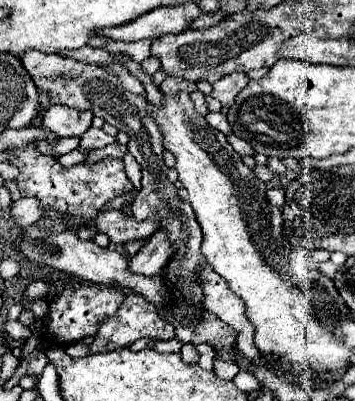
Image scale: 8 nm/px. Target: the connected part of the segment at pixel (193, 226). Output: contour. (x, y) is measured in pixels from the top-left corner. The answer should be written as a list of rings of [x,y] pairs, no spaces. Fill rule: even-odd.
[[[36,49],[26,51],[20,59],[26,71],[30,73],[32,81],[36,83],[36,87],[48,95],[50,105],[66,105],[72,109],[92,111],[92,115],[102,117],[106,123],[114,125],[118,131],[124,131],[130,137],[128,151],[142,167],[142,189],[134,199],[132,213],[138,221],[144,221],[150,215],[158,215],[160,219],[158,229],[168,233],[172,247],[170,261],[158,275],[160,281],[166,285],[166,291],[170,293],[170,301],[166,303],[166,307],[158,307],[158,315],[170,325],[202,321],[202,317],[206,315],[204,289],[200,279],[202,259],[204,259],[200,253],[202,231],[190,203],[178,195],[176,185],[170,183],[170,179],[166,177],[166,165],[162,159],[164,153],[162,131],[158,129],[154,117],[150,117],[148,113],[148,101],[140,95],[126,91],[120,77],[102,65],[80,63],[74,59],[66,59],[62,55],[40,53]]]

